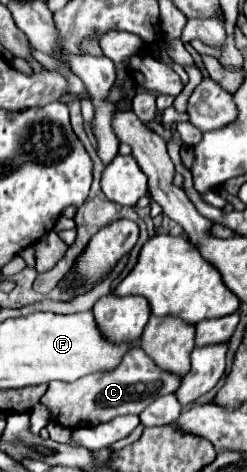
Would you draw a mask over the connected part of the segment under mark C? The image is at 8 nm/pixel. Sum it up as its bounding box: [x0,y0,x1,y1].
[40,346,180,430]

